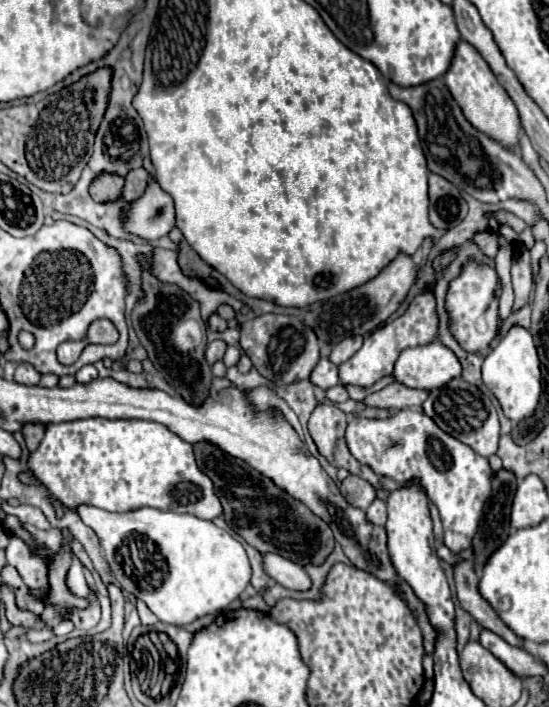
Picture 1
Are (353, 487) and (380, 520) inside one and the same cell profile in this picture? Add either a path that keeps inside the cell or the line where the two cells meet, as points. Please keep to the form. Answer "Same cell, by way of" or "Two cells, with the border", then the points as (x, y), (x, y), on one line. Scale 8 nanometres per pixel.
Two cells, with the border (365, 511), (370, 507), (370, 504), (374, 502), (374, 500), (377, 497)

